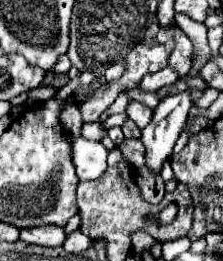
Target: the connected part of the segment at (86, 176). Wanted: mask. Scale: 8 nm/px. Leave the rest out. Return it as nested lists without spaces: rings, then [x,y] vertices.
[[[84,137],[72,139],[72,161],[80,181],[98,179],[106,171],[108,149],[100,141],[88,141]]]

